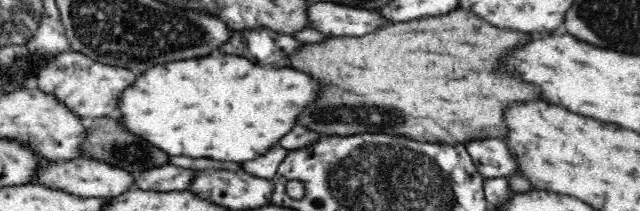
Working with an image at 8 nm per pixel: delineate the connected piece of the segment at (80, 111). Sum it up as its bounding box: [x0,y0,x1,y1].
[38,52,136,122]

